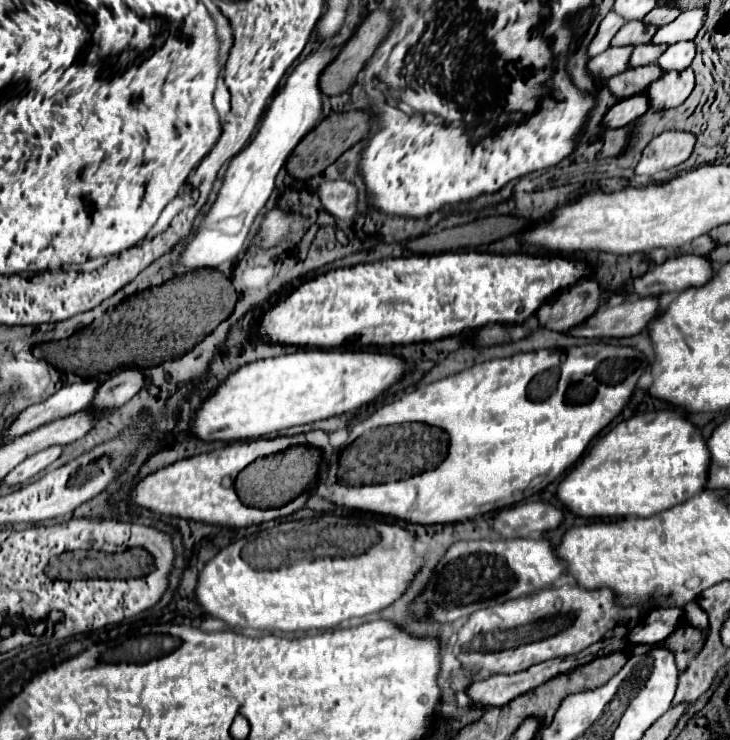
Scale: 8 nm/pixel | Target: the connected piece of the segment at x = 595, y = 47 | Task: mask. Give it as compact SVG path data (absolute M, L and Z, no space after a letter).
M609 12L609 14L601 20L601 24L599 24L599 28L597 28L595 38L589 42L587 56L589 56L589 58L593 58L593 56L601 54L603 50L607 50L607 48L609 48L611 38L617 34L617 30L619 30L623 24L625 24L625 20L621 20L621 16L617 16L615 12Z

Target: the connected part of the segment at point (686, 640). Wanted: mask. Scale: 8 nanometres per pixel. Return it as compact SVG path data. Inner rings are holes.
M681 624L673 634L669 634L663 640L663 648L673 652L675 658L679 658L679 668L685 668L687 658L691 658L699 648L703 648L703 638L707 632L699 632L691 624Z

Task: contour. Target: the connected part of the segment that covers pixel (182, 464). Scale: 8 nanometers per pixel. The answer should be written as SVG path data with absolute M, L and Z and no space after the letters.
M253 440L249 444L233 442L213 452L179 460L139 480L129 492L129 502L133 506L147 508L163 516L201 520L207 524L221 524L221 526L251 526L251 524L275 520L281 516L281 508L261 510L261 508L245 506L237 498L235 488L233 488L233 470L243 470L245 466L249 466L259 454L265 454L269 444L271 444L269 440Z

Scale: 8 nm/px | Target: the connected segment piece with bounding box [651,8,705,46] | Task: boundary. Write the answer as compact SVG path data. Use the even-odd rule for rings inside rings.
M697 8L697 10L687 10L683 14L679 14L673 22L661 26L655 36L653 36L653 44L677 44L681 40L693 40L699 32L699 28L705 22L705 10Z

